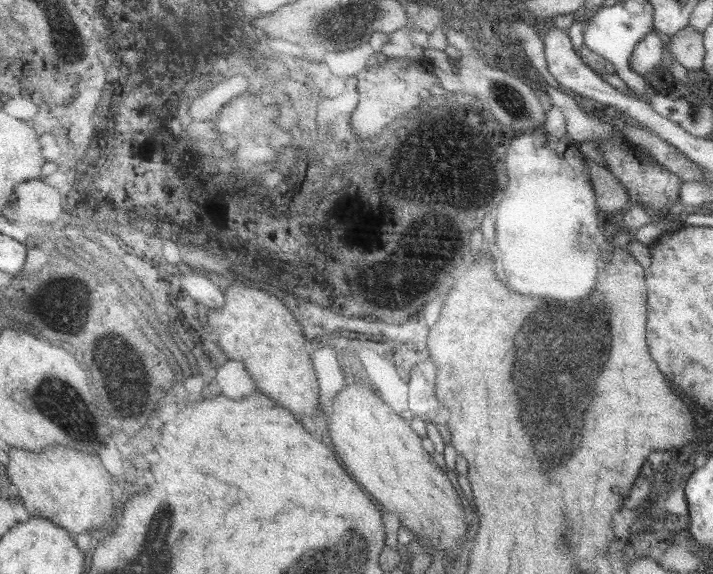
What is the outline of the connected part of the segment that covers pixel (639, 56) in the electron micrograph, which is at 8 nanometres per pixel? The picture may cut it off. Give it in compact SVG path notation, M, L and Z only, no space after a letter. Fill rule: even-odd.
M655 30L649 31L633 48L631 58L629 58L629 67L641 77L647 73L653 73L653 66L660 64L663 56L663 46L662 35Z

